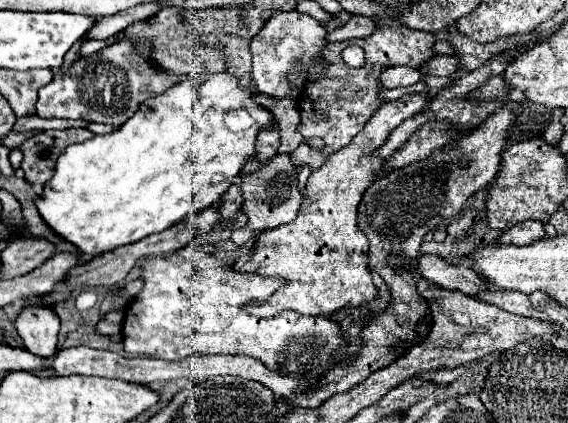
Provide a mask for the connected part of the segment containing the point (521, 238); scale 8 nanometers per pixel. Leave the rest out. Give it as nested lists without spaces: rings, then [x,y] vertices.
[[[521,221],[517,223],[515,227],[507,229],[499,239],[497,243],[517,243],[517,245],[529,245],[537,239],[543,239],[545,237],[545,229],[543,229],[543,223],[539,221]]]

